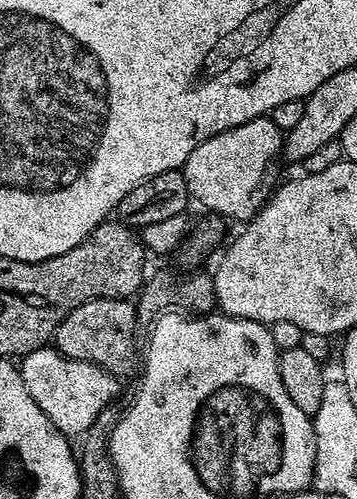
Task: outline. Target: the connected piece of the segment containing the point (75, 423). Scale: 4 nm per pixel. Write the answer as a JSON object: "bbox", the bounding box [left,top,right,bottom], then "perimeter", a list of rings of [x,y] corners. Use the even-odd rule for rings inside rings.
{"bbox":[19,345,117,437],"perimeter":[[[45,345],[34,349],[19,360],[20,376],[26,385],[26,393],[34,397],[38,409],[50,417],[50,421],[69,437],[83,436],[90,429],[94,417],[113,402],[116,395],[117,376],[88,361],[74,361],[55,346]]]}

